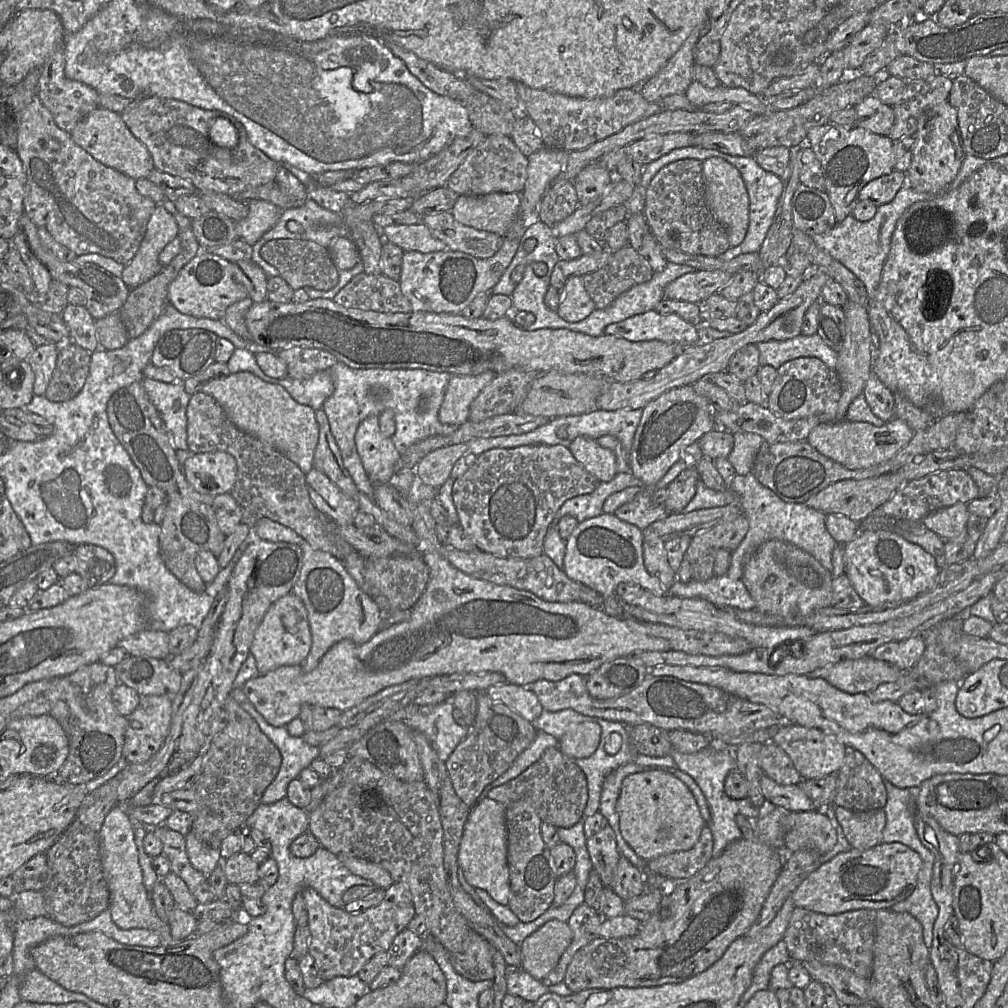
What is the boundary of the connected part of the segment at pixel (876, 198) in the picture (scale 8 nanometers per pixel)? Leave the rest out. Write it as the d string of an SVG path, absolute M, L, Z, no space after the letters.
M894 169L864 185L858 194L859 200L868 201L876 207L890 202L905 184L905 172Z

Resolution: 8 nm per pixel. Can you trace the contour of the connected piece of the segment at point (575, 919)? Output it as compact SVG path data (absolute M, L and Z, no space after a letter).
M581 904L574 910L567 922L573 932L572 942L562 954L556 967L542 980L545 986L549 987L564 980L575 954L598 937L603 918L599 911L586 904Z

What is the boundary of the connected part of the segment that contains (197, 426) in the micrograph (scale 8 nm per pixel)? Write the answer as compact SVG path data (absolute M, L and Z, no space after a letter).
M197 391L189 400L187 410L187 445L191 453L224 451L231 454L237 464L237 478L229 492L244 509L267 517L294 530L312 548L328 552L338 559L341 554L328 536L323 523L323 514L316 510L308 492L305 475L301 469L277 449L238 429L227 417L221 405L209 394Z

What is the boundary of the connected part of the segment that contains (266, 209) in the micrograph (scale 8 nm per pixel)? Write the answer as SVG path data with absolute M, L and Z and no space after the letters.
M250 200L247 202L248 214L238 222L239 238L253 246L281 216L281 209L266 200Z

